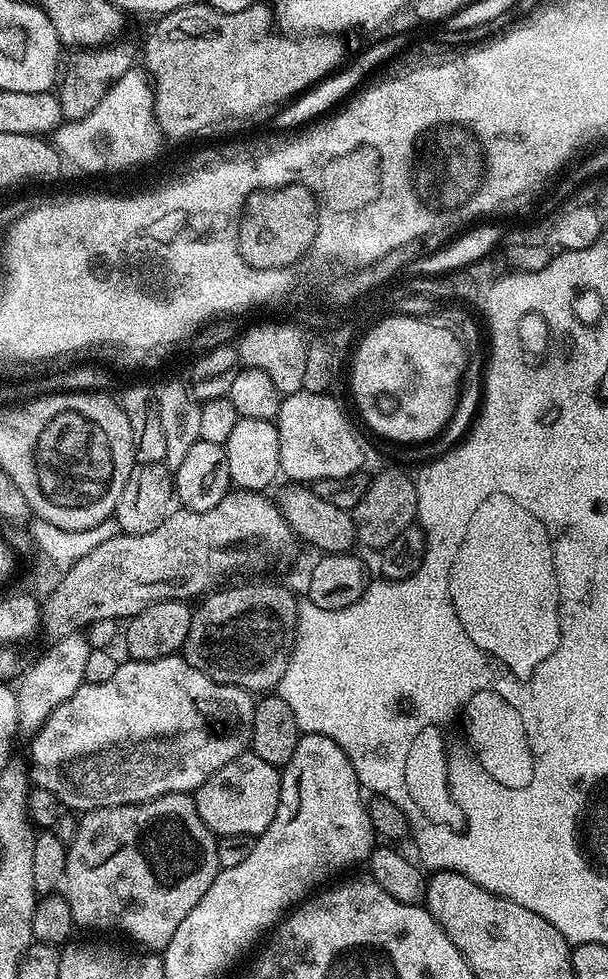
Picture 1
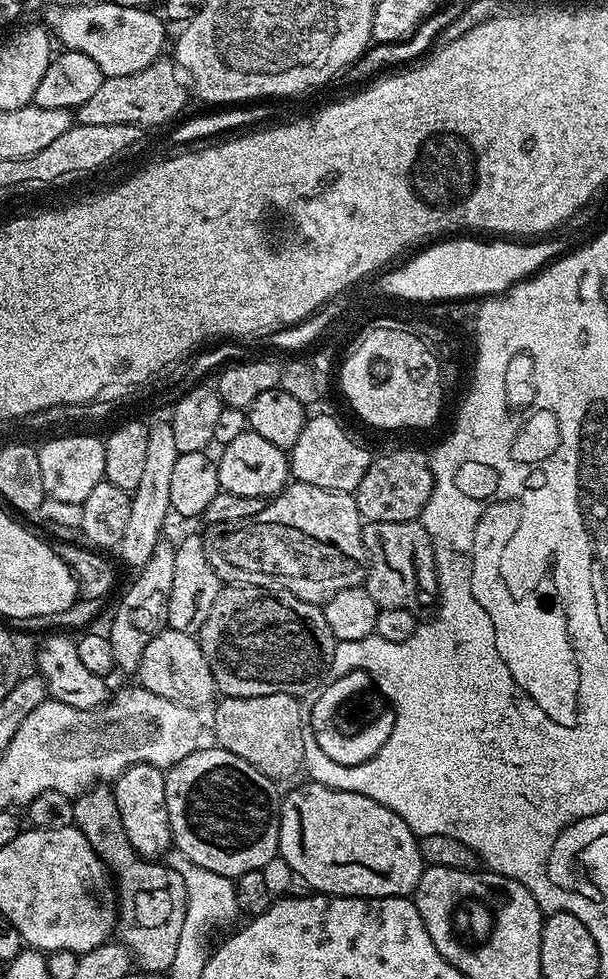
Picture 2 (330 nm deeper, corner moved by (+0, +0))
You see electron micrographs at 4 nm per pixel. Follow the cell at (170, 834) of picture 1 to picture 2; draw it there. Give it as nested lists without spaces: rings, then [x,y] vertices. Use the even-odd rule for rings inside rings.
[[[135,764],[116,777],[114,791],[118,810],[122,814],[122,826],[126,830],[126,838],[130,838],[130,846],[134,846],[138,855],[145,858],[163,857],[160,855],[167,848],[173,847],[172,827],[166,810],[164,772],[149,764]]]

